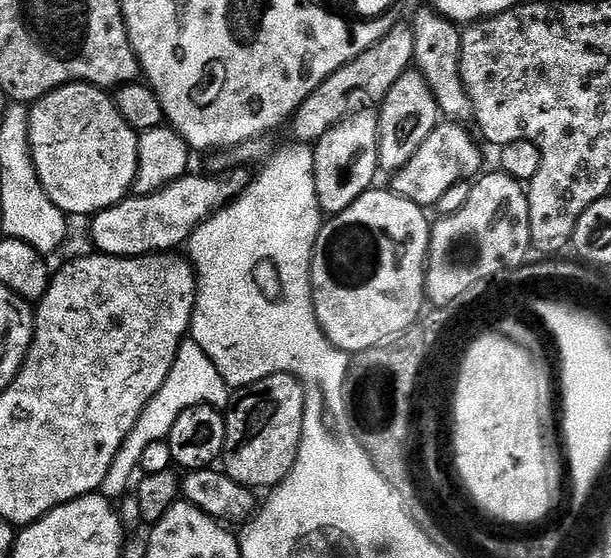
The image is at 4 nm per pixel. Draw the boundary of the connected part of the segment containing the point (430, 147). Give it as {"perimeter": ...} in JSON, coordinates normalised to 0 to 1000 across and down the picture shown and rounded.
{"perimeter":[[[720,219],[718,226],[709,231],[709,238],[696,246],[696,253],[682,267],[679,280],[666,290],[666,297],[645,315],[645,341],[684,371],[705,375],[715,360],[722,360],[722,351],[733,339],[741,339],[741,332],[776,323],[786,312],[784,297],[791,289],[784,281],[782,263],[758,233],[761,231],[750,222]]]}

